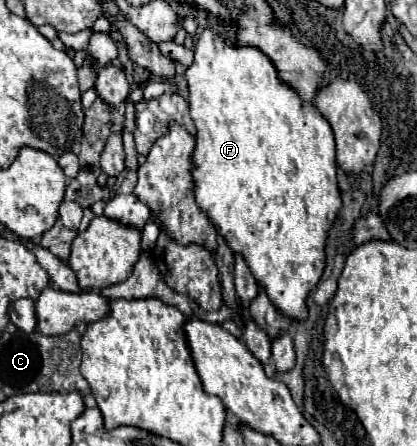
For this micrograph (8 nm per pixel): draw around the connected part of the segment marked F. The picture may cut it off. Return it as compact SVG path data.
M203 29L203 33L199 35L197 43L195 43L195 59L191 63L191 67L187 67L185 71L185 79L187 79L187 87L189 87L189 111L191 111L191 119L197 127L195 133L195 149L191 153L191 163L193 163L193 181L195 181L195 199L197 205L207 213L209 221L215 225L215 229L227 239L229 247L235 253L241 253L251 269L251 273L255 275L259 287L269 295L269 299L275 303L275 307L279 307L287 317L291 319L305 319L307 317L307 307L305 307L305 299L309 295L309 291L317 285L323 267L325 267L325 239L327 239L327 231L333 225L337 211L341 207L341 195L339 195L339 187L337 187L337 163L335 163L335 141L333 141L333 131L329 121L309 103L305 101L291 85L287 85L281 77L279 71L275 69L273 61L259 49L259 47L251 47L251 45L235 45L229 37L215 33L213 29Z

